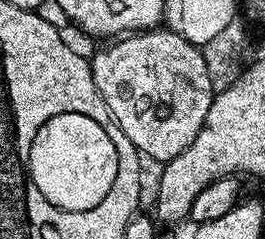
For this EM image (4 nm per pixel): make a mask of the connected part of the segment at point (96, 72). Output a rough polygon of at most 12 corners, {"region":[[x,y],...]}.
{"region":[[163,28],[90,58],[144,158],[197,139],[213,82],[202,48]]}

